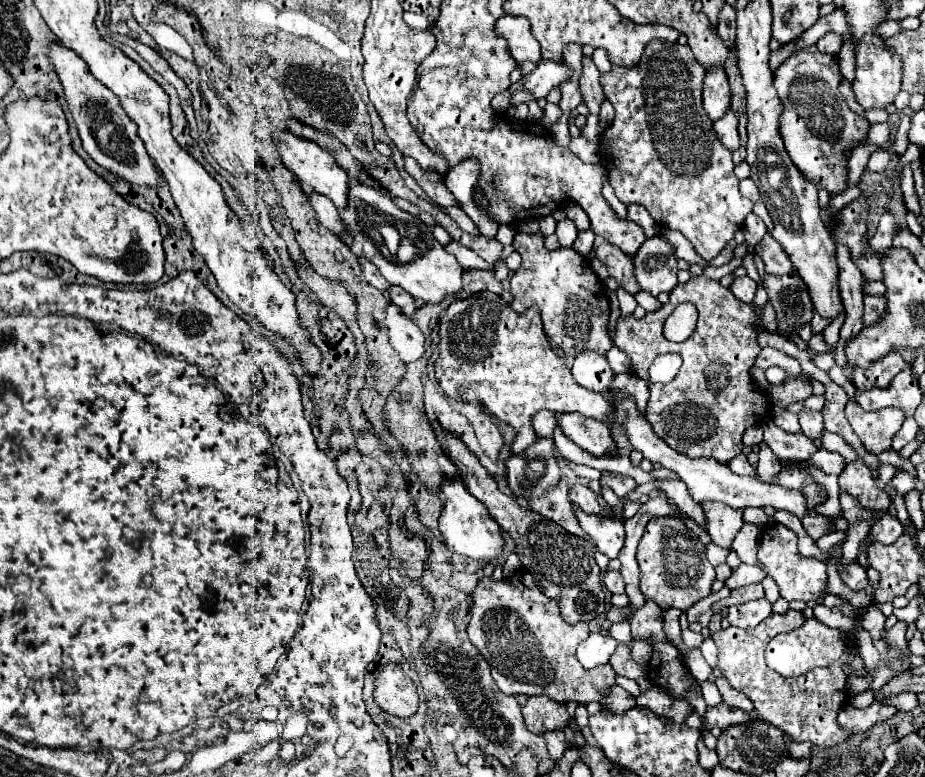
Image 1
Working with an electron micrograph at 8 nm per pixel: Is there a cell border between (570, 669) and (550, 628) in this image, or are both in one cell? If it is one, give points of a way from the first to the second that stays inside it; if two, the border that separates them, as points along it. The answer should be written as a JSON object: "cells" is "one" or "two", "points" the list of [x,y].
{"cells":"one","points":[[558,651]]}

